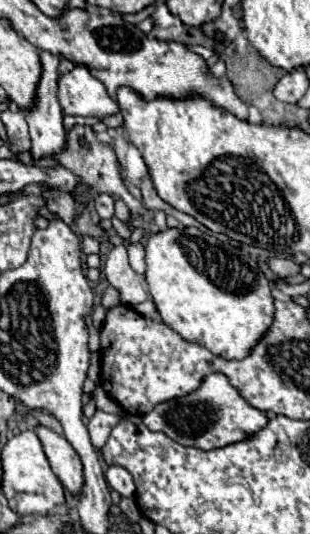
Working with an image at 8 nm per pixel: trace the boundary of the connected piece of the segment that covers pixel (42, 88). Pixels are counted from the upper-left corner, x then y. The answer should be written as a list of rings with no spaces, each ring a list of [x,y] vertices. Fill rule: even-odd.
[[[41,52],[41,66],[43,66],[43,74],[41,74],[41,82],[37,88],[37,100],[35,106],[25,112],[27,116],[27,124],[29,124],[29,134],[31,134],[31,156],[33,160],[41,160],[41,158],[49,158],[59,154],[65,148],[65,130],[63,130],[63,114],[61,114],[61,106],[57,100],[57,82],[59,82],[59,66],[61,56],[49,54],[49,52]]]

